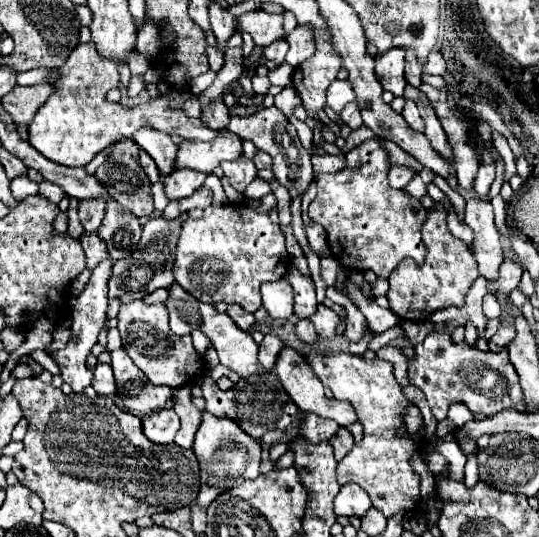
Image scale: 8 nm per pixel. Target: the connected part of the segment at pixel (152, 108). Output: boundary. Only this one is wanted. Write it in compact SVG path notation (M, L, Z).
M80 43L62 65L62 79L54 83L56 93L36 111L34 121L28 125L28 143L40 151L46 159L66 167L86 167L100 151L114 145L114 141L130 139L134 131L150 125L168 135L180 135L194 141L212 141L218 131L206 129L200 119L186 117L184 103L192 97L190 91L172 89L168 95L160 95L154 101L138 107L122 107L104 99L106 91L118 87L120 77L112 61L98 55L94 43Z

